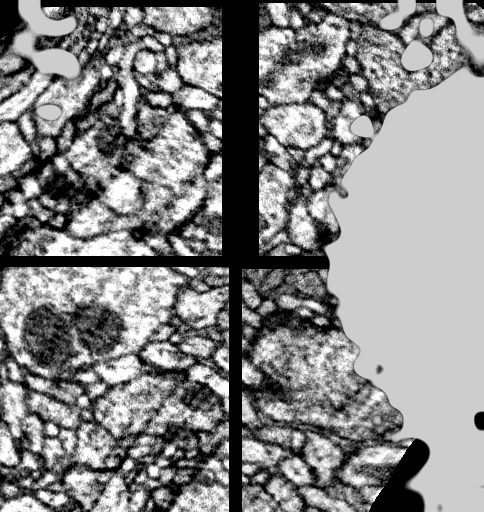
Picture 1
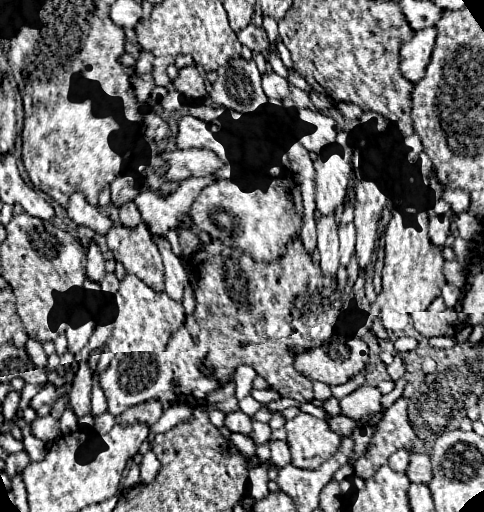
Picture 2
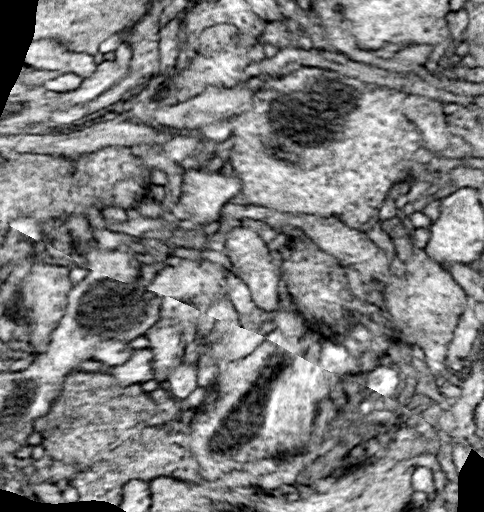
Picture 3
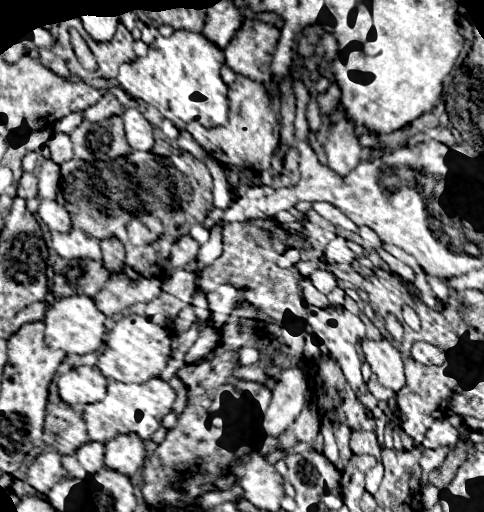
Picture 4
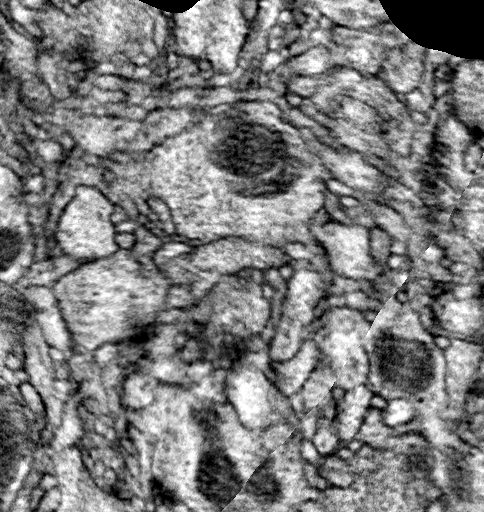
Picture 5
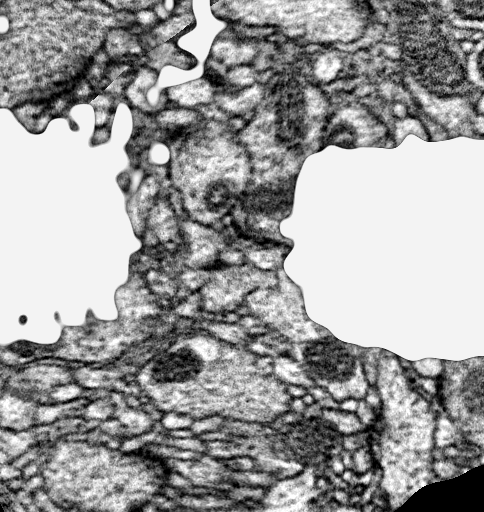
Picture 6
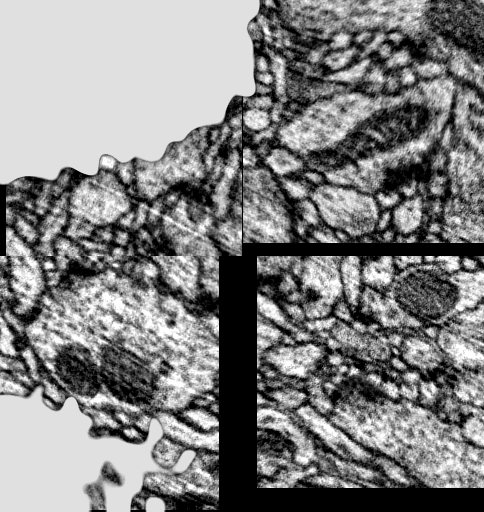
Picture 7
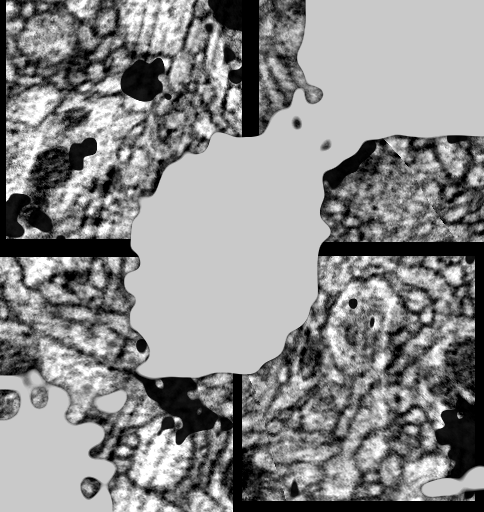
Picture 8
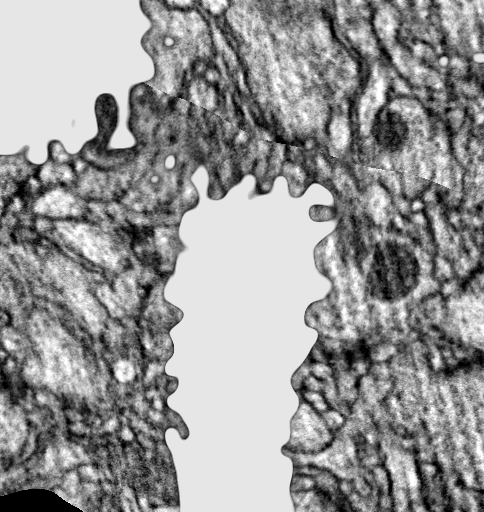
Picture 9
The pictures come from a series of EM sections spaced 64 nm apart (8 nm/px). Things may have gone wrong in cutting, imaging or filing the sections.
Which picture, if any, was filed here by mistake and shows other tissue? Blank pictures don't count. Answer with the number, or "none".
4

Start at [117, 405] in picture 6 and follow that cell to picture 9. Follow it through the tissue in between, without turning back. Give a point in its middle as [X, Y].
[422, 75]

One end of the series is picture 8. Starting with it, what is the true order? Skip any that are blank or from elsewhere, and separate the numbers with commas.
8, 5, 3, 7, 1, 9, 2, 6

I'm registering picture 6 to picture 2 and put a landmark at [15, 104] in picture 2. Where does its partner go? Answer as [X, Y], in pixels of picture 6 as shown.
[45, 364]

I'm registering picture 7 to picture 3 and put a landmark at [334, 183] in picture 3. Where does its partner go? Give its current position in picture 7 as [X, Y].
[139, 315]

